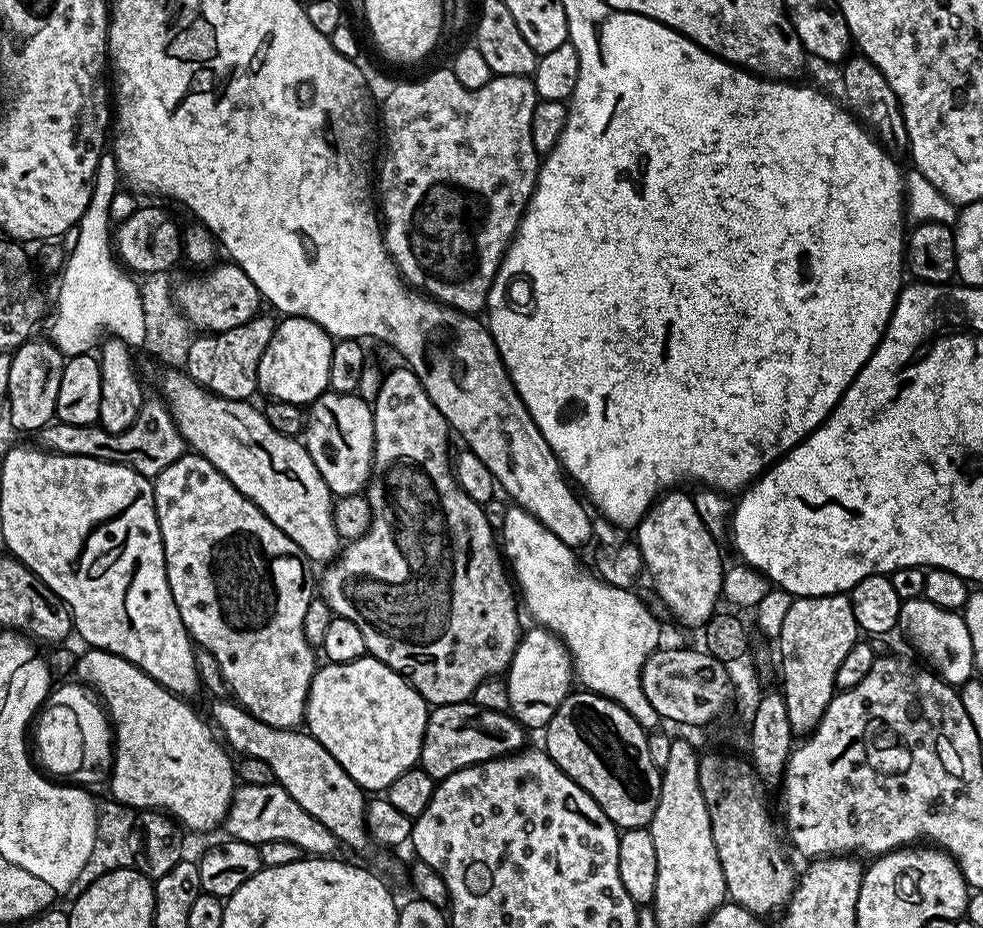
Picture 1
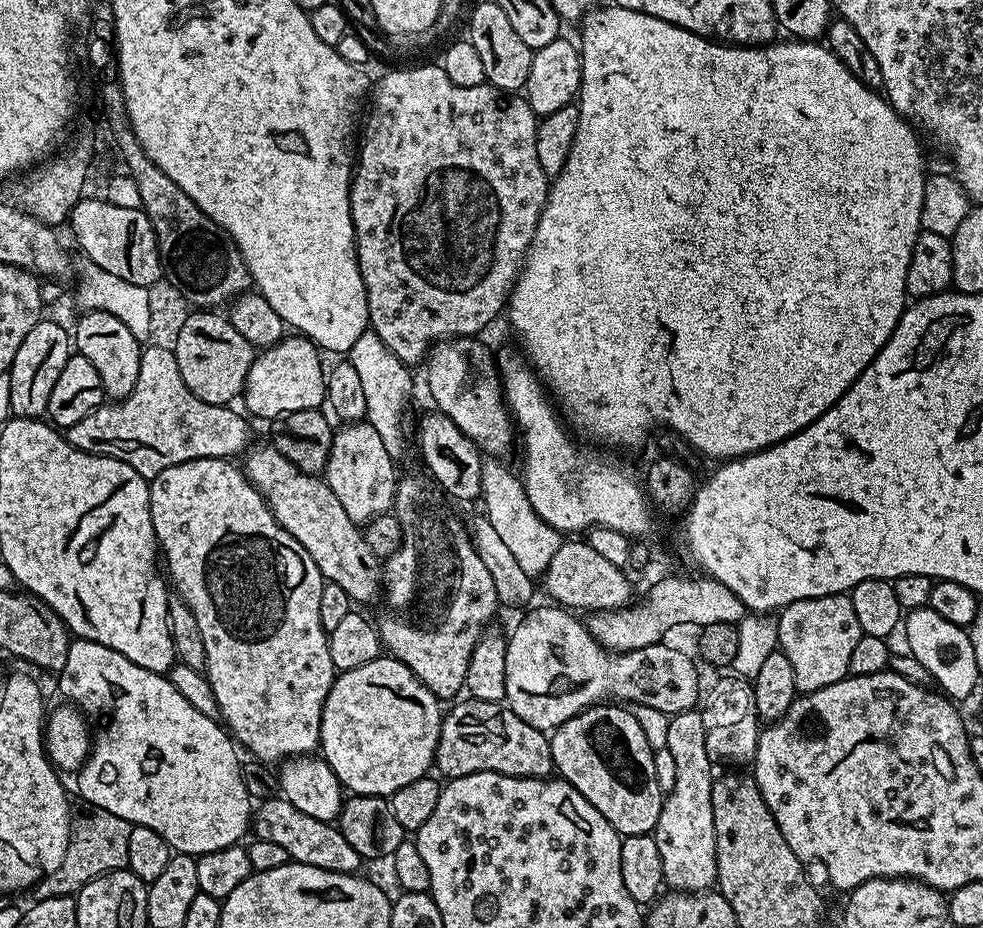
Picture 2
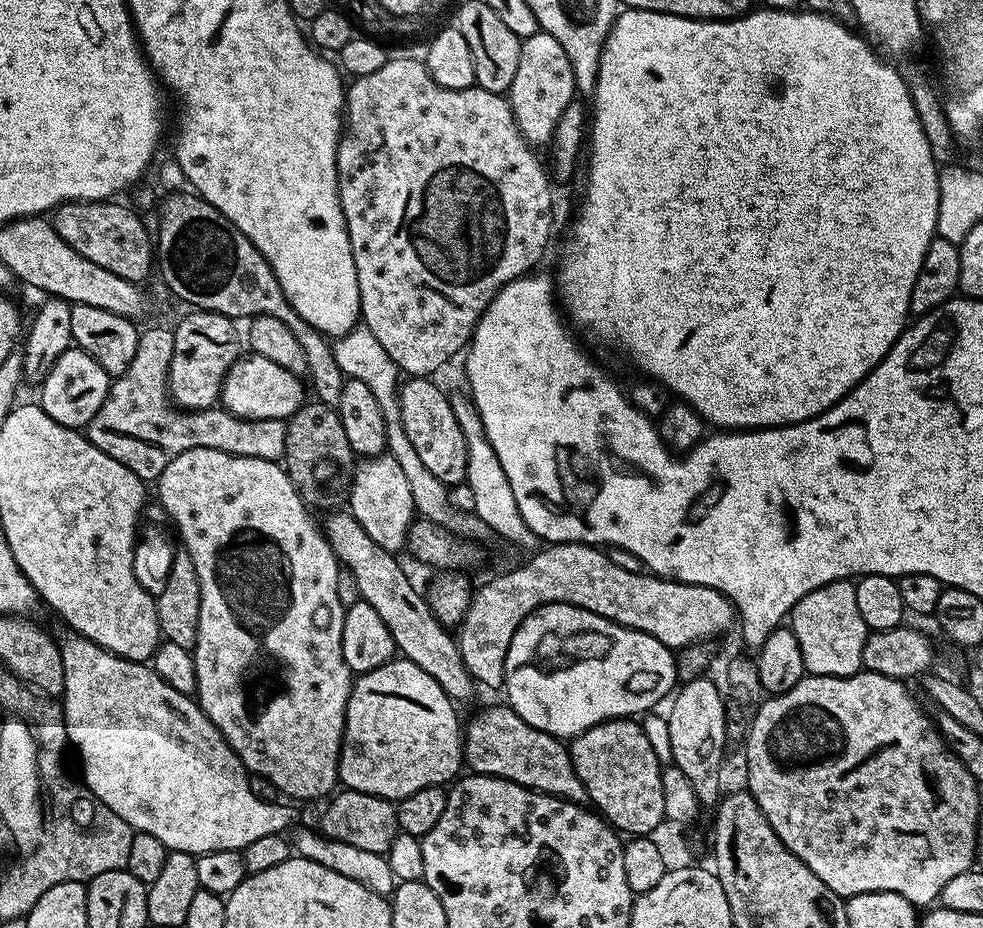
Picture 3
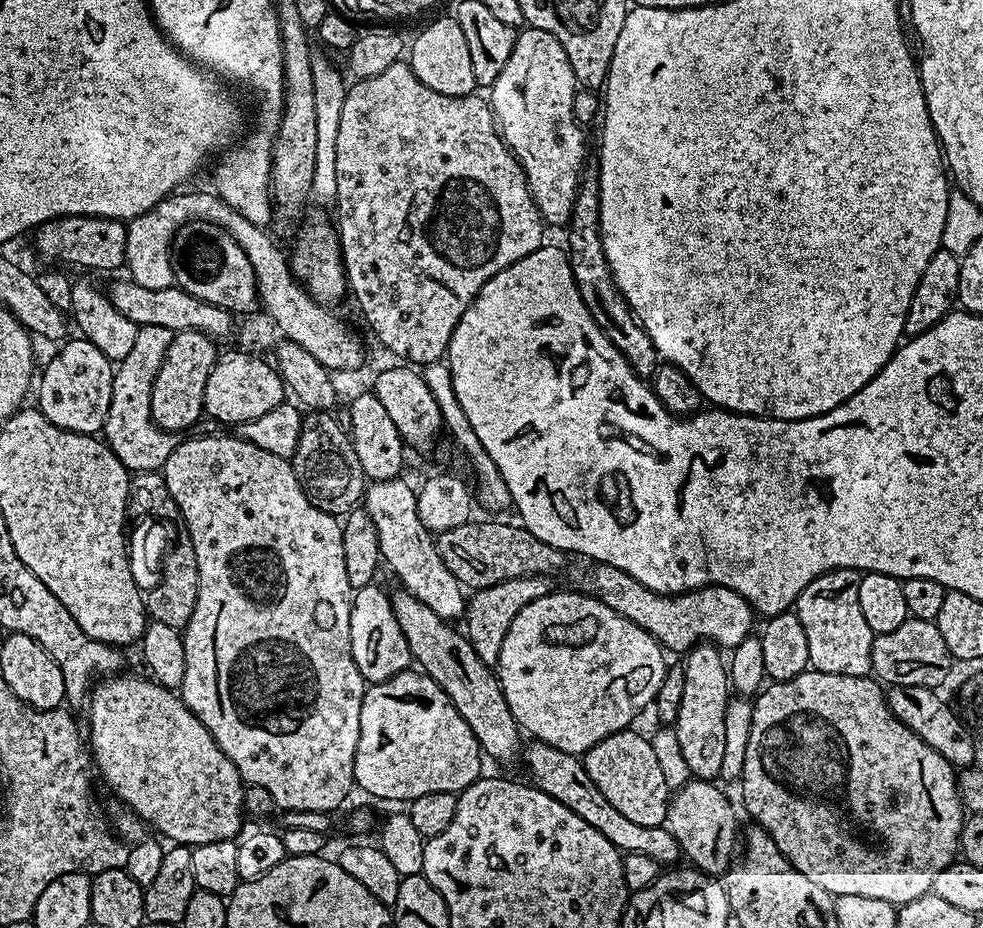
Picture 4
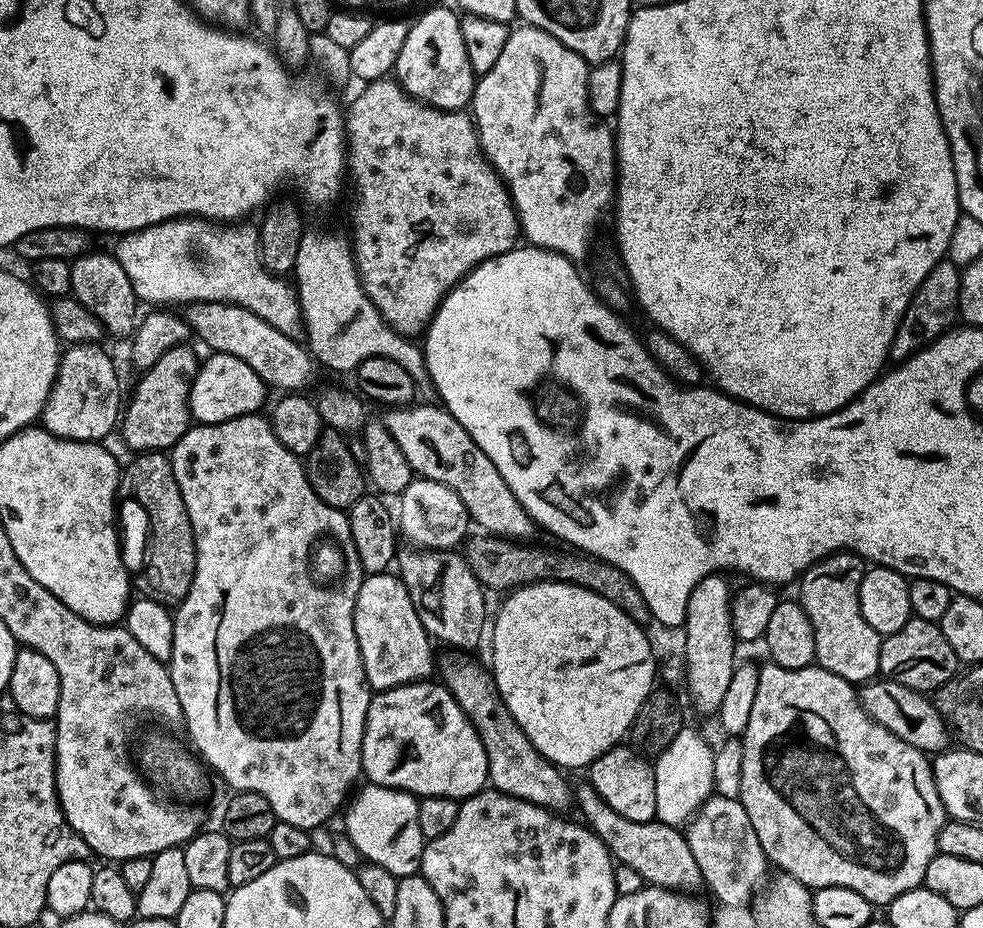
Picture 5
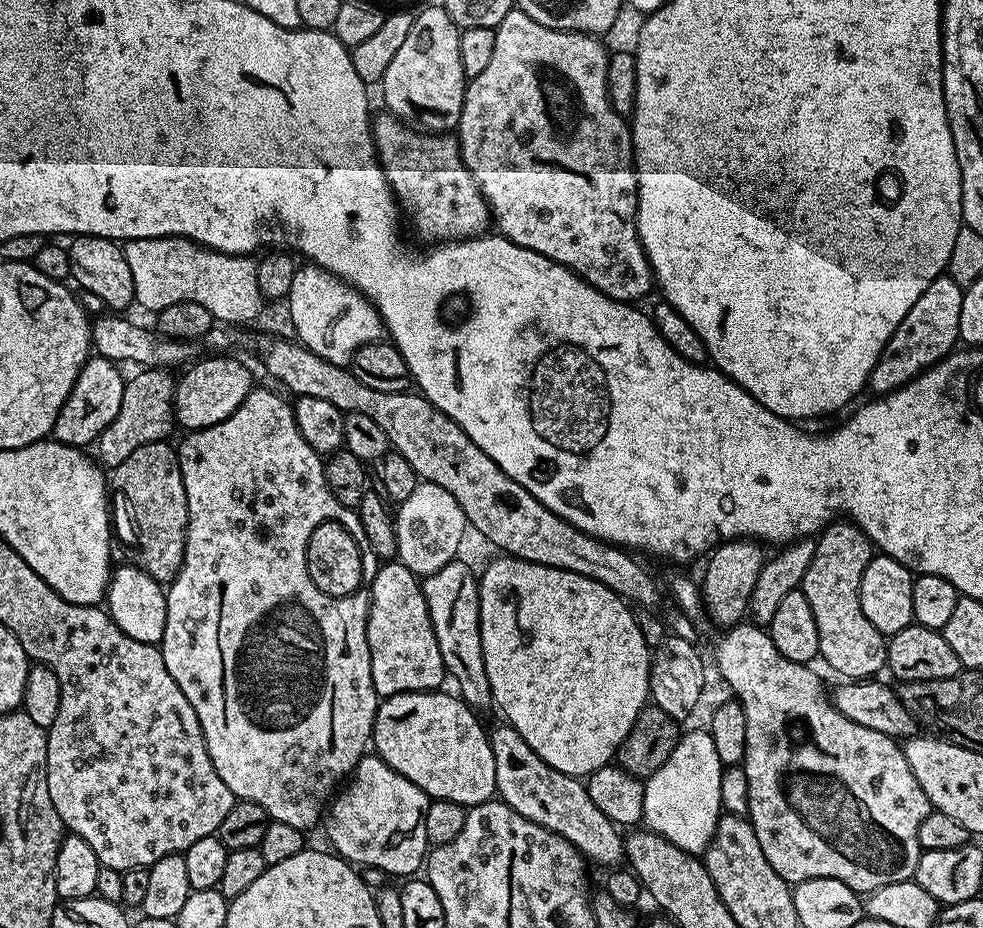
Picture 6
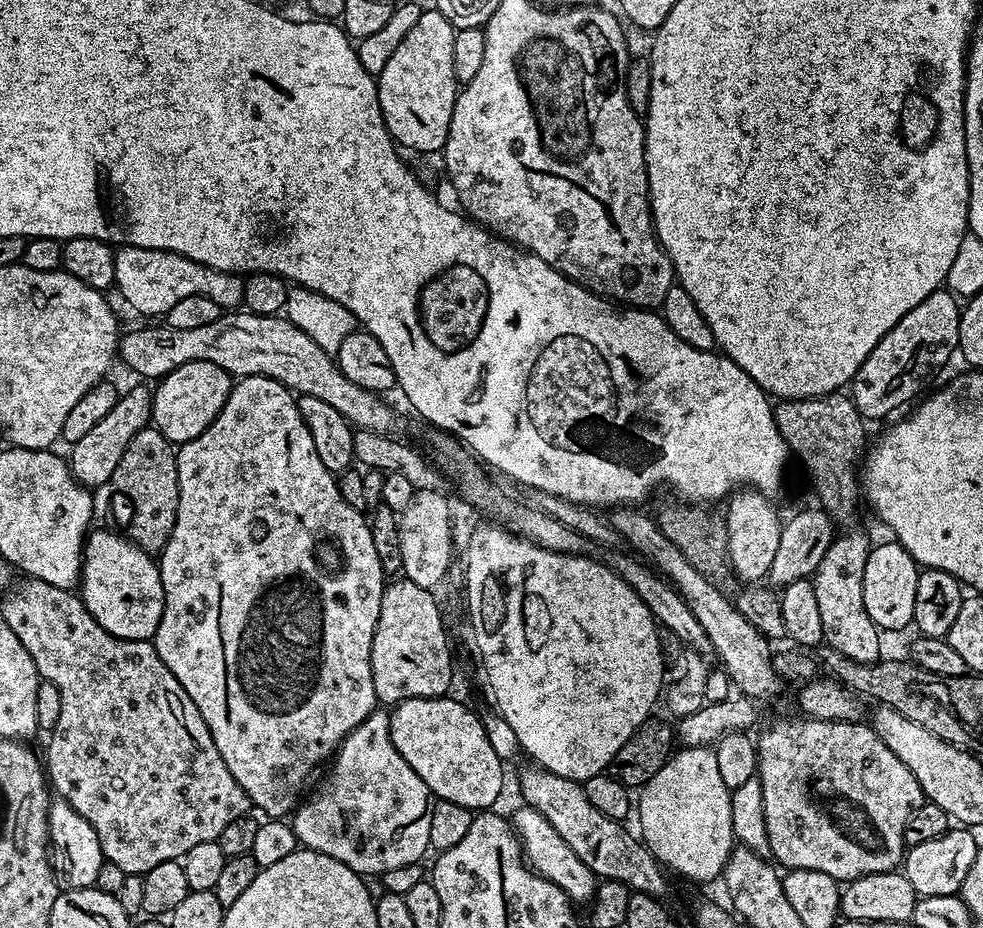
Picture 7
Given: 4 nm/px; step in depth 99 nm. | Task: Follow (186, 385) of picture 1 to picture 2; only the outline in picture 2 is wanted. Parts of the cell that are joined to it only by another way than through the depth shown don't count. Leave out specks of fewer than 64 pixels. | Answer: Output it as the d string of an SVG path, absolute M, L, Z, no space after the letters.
M266 446L266 448L249 447L243 460L242 471L244 475L263 493L264 500L267 501L269 508L275 514L276 520L291 536L298 538L298 542L302 542L302 546L306 546L310 558L314 558L318 570L324 575L327 583L342 586L342 590L346 590L346 594L357 605L368 604L376 595L378 597L381 595L381 557L376 556L374 550L370 550L361 525L352 521L350 514L346 514L346 510L342 510L342 502L338 502L338 498L334 498L334 490L330 490L327 482L321 479L319 475L304 473L294 462L284 457L273 446Z

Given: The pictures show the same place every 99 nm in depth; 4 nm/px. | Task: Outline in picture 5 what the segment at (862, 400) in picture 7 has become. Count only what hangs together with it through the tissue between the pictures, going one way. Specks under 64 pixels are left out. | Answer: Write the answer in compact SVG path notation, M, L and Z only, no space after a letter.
M947 258L939 260L926 274L922 286L912 295L910 306L901 318L898 330L892 339L891 359L896 362L909 360L914 353L920 352L928 344L944 335L957 323L960 310L960 274L961 269Z

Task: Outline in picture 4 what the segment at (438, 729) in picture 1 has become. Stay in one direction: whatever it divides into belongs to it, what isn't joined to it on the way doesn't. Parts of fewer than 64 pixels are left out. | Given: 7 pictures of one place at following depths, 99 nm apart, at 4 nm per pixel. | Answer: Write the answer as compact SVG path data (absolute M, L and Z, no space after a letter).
M533 739L532 745L525 747L522 752L522 760L528 763L528 768L532 771L531 783L535 787L541 788L550 798L562 802L566 810L574 810L582 822L590 822L602 838L609 840L615 848L619 848L621 853L637 852L646 854L654 858L661 866L672 866L680 860L682 853L674 834L664 826L638 826L638 822L630 822L630 818L625 818L619 810L614 810L610 802L606 802L606 794L594 786L594 778L586 774L584 761L579 756L571 756L562 750L558 750L553 744L545 744L544 741Z

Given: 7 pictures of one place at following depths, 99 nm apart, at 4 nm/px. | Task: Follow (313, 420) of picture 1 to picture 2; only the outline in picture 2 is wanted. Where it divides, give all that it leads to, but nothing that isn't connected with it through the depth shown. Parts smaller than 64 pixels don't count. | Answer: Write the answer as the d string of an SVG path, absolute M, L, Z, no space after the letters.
M348 422L337 427L332 434L332 444L329 447L328 464L326 469L326 482L330 490L334 490L334 498L342 502L342 510L350 514L356 524L364 526L376 516L385 515L393 507L396 498L396 485L398 475L394 465L394 457L386 450L382 438L378 438L378 430L367 422Z

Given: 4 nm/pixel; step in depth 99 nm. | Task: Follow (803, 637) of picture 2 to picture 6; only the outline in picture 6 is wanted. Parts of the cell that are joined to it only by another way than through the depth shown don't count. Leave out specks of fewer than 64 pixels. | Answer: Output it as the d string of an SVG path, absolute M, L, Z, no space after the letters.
M833 522L819 533L816 553L804 575L806 601L818 628L819 659L825 660L848 682L867 680L884 672L888 662L888 640L862 614L860 587L862 574L872 561L874 545L868 535L851 522Z

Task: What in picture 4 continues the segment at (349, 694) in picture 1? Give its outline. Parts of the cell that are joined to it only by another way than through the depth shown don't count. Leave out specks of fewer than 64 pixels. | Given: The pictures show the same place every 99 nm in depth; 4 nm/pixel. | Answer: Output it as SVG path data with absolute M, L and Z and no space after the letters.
M423 671L399 672L382 682L365 687L352 775L357 789L361 788L380 800L403 802L411 802L414 798L422 798L422 794L435 792L459 794L463 788L480 779L480 760L482 753L478 738L474 738L474 730L466 726L462 714L458 714L450 698L446 698L442 686L438 686L434 678L425 676Z

